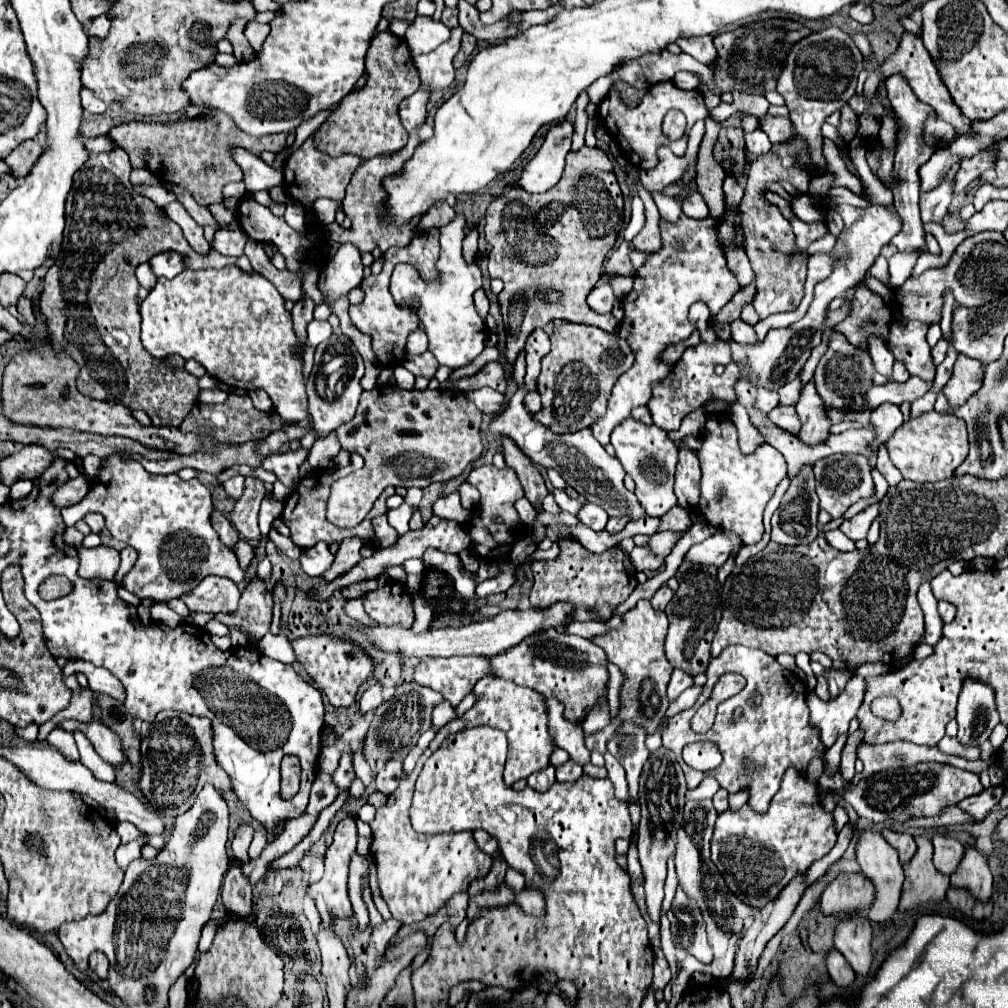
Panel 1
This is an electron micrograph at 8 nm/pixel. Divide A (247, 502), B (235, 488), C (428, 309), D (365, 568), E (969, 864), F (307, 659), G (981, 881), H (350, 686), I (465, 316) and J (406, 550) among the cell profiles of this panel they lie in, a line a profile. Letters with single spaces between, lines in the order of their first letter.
A
B
C I
D J
E G
F H

